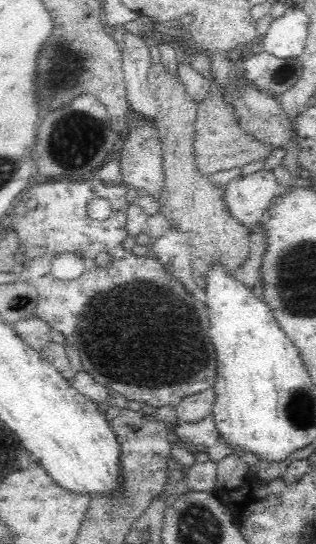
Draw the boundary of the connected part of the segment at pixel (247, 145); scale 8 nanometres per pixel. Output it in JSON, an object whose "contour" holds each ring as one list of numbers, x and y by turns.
{"contour":[[211,84,209,96,197,103,197,108,193,148,195,164,200,173,211,176,219,171,224,171,224,169,241,168,243,165,265,160,274,149,278,149,278,147,258,141,253,135,240,127,235,109,226,103,222,92,218,90,218,86]]}

